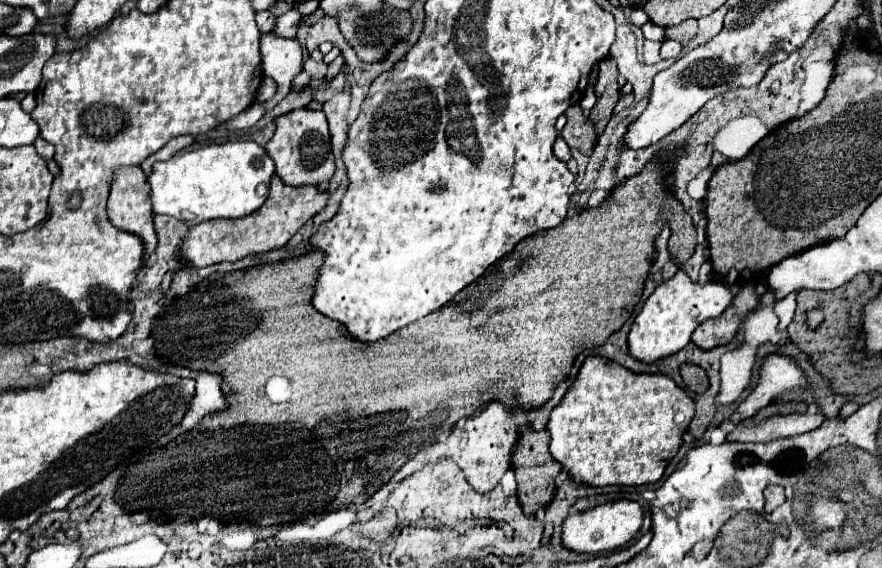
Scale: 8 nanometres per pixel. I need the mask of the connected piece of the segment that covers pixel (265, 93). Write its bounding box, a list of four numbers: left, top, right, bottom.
[258,78,276,102]

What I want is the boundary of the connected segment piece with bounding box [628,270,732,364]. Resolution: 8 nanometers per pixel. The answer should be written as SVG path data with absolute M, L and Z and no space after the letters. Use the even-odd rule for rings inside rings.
M678 270L674 278L666 280L666 284L660 284L644 302L642 312L636 316L628 334L628 352L632 358L646 364L668 358L690 342L692 332L698 324L702 324L708 318L720 316L730 304L732 294L724 284L708 282L706 286L702 286L698 282L690 282L688 276L682 270Z

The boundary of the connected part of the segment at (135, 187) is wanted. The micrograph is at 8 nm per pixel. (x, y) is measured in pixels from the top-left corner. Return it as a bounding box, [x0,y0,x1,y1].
[108,166,158,262]

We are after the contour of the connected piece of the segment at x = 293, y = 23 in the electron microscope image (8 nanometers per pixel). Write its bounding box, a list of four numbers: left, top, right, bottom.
[274,8,302,38]

